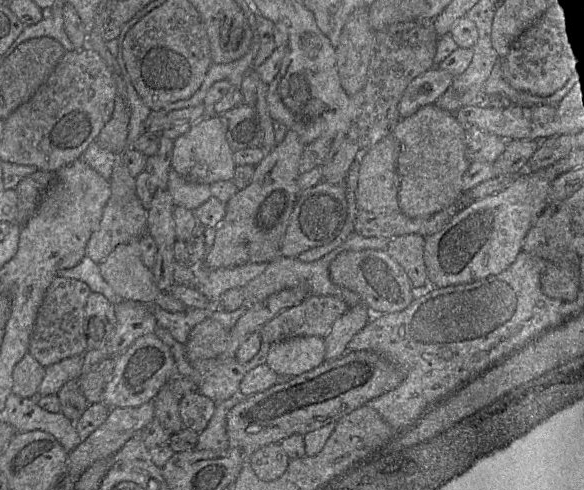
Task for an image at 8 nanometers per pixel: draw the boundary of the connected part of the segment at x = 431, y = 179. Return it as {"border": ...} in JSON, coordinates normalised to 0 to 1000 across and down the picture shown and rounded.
{"border":[[[745,210],[721,218],[676,257],[673,278],[685,300],[678,337],[685,363],[682,418],[688,435],[705,445],[731,443],[789,404],[793,359],[807,335],[800,322],[798,267],[777,231]]]}

